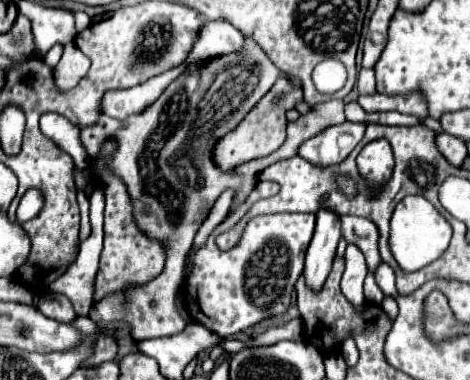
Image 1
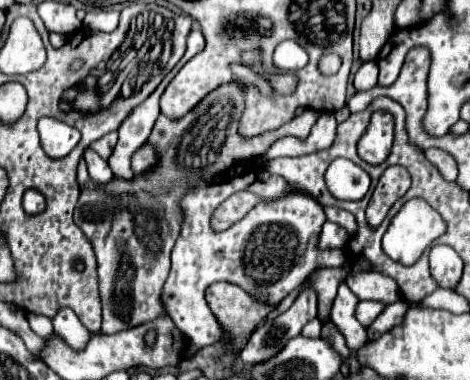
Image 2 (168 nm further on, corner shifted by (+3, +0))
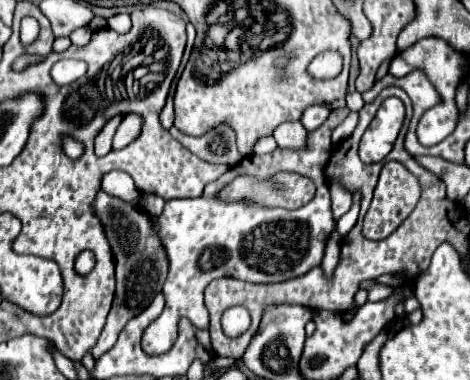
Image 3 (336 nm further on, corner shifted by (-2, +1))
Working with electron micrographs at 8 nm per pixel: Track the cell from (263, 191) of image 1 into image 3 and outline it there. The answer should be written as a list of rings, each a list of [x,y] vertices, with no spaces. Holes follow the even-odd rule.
[[[348,107],[336,109],[316,131],[308,133],[308,147],[304,151],[276,149],[268,155],[244,157],[224,177],[204,187],[204,193],[196,199],[172,199],[166,201],[162,215],[158,217],[160,237],[170,259],[170,273],[164,283],[166,307],[162,315],[148,325],[142,337],[142,349],[148,355],[166,353],[178,336],[178,319],[188,317],[198,329],[208,329],[210,317],[204,307],[204,289],[212,279],[234,277],[250,283],[282,283],[296,279],[312,271],[322,263],[328,239],[336,227],[330,209],[328,181],[322,177],[322,167],[328,163],[332,141],[330,135],[338,123],[350,113]],[[278,171],[290,171],[310,177],[316,185],[316,195],[300,209],[268,209],[256,203],[232,201],[226,203],[218,193],[238,175],[252,175],[256,179],[272,179]]]

